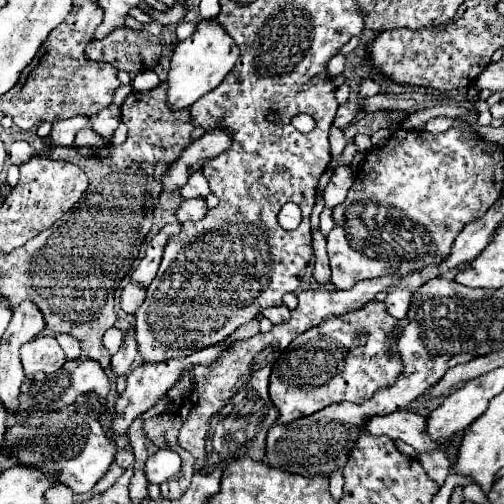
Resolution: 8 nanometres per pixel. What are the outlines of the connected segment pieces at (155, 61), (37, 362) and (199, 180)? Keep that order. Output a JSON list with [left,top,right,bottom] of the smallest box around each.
[[85,28,163,74],[21,336,65,374],[181,170,209,198]]

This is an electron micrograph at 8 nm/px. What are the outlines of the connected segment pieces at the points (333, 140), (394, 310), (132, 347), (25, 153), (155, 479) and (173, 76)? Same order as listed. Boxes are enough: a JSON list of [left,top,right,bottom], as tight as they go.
[[329,126,347,158],[385,290,411,320],[111,330,137,376],[9,142,35,166],[145,450,181,484],[167,20,239,112]]

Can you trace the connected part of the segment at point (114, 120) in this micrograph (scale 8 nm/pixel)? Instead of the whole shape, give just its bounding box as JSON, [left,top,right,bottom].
[89,104,121,144]

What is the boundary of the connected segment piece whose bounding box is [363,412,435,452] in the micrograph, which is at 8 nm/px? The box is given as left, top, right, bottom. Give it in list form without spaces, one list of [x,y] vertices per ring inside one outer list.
[[[393,412],[387,416],[375,416],[367,426],[363,426],[371,436],[389,436],[393,440],[403,440],[405,444],[413,446],[417,452],[433,450],[435,442],[431,442],[425,430],[427,418],[415,412]]]

